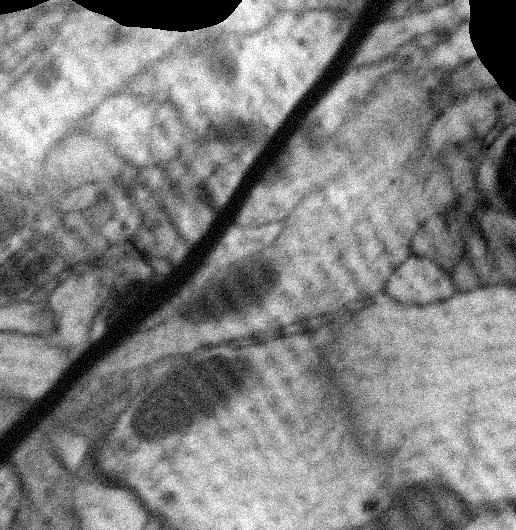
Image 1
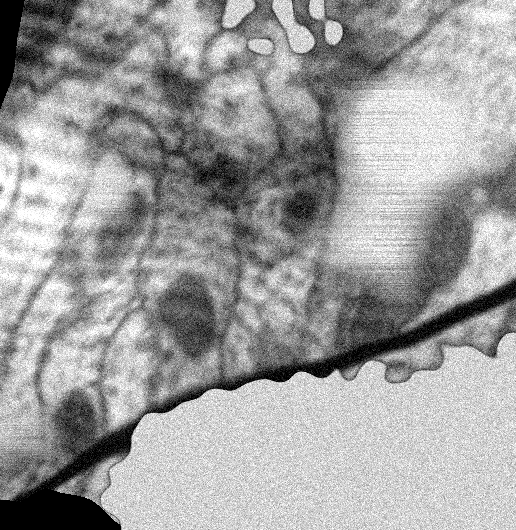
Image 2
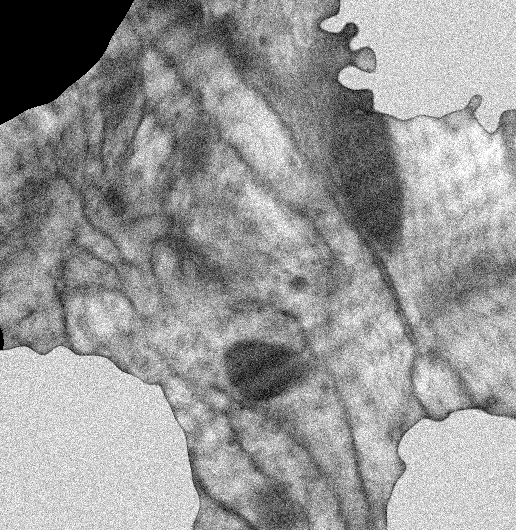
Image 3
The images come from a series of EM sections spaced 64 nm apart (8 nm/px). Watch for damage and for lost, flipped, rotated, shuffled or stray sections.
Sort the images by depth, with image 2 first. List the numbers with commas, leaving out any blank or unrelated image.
2, 3, 1

